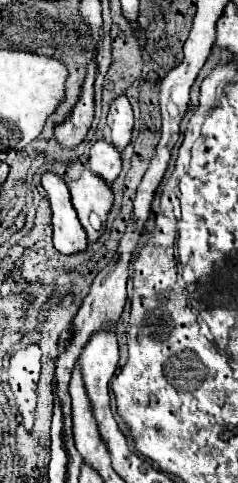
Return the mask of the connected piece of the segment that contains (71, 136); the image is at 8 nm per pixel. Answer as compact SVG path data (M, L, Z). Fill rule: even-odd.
M91 61L87 67L87 77L81 89L81 99L79 103L73 107L71 117L55 127L55 135L53 139L67 149L77 147L81 141L85 141L89 129L91 129L91 121L93 121L93 81L95 81L95 71L97 71L97 63Z

